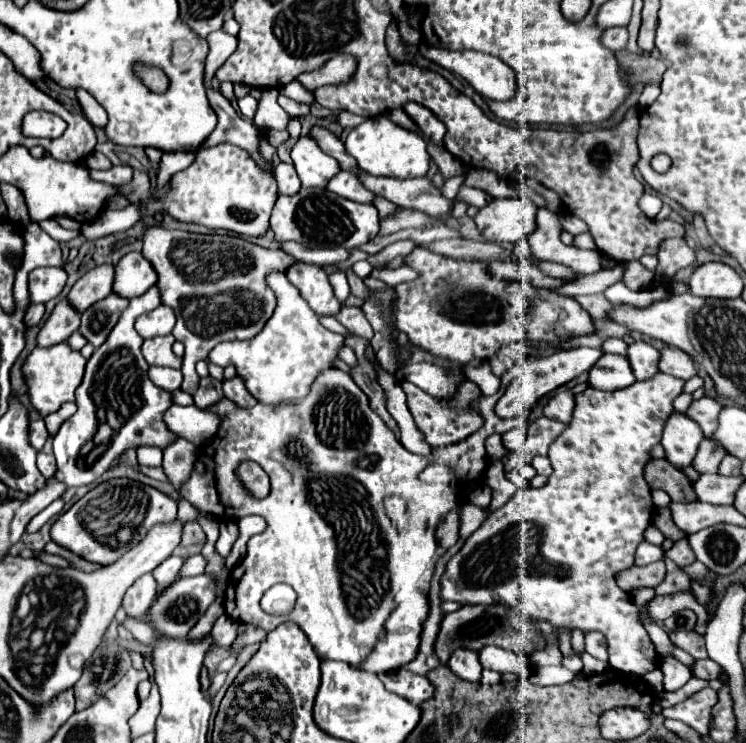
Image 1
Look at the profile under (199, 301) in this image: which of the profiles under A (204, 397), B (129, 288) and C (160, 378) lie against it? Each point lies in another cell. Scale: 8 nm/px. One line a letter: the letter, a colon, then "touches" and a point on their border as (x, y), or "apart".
A: touches (197, 387)
B: touches (152, 266)
C: touches (182, 378)

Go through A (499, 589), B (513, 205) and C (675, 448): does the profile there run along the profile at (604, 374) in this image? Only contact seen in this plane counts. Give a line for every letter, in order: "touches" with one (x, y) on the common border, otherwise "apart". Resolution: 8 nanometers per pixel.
A: touches (611, 390)
B: apart
C: apart

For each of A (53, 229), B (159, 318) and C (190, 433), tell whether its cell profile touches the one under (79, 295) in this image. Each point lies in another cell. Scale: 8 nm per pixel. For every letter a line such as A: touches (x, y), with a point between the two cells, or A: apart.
A: apart
B: apart
C: apart

